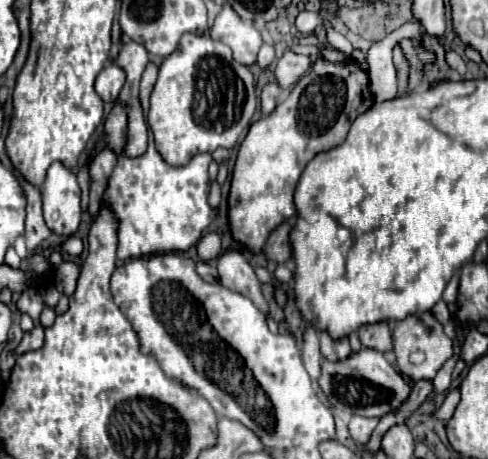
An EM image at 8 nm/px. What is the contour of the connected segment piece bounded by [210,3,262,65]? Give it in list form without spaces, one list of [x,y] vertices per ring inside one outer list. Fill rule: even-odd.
[[[226,3],[222,11],[218,13],[212,29],[210,29],[212,39],[226,43],[234,59],[242,65],[252,65],[256,63],[258,49],[262,45],[262,37],[258,29],[252,23],[246,23],[240,19],[240,15]]]

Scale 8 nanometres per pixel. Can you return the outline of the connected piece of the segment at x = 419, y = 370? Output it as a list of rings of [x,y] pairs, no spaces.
[[[414,313],[398,323],[394,331],[394,353],[400,373],[410,381],[434,379],[440,371],[440,365],[452,355],[452,339],[444,335],[442,325],[434,319],[432,313]]]

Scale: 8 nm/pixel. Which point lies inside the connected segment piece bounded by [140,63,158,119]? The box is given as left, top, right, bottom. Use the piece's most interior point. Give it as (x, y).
(150, 75)

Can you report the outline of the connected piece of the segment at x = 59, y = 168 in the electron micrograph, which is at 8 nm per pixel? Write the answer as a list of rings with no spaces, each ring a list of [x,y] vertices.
[[[56,161],[50,165],[46,181],[40,185],[40,191],[44,201],[46,225],[54,233],[70,237],[78,229],[82,217],[82,191],[76,173],[64,163]]]

